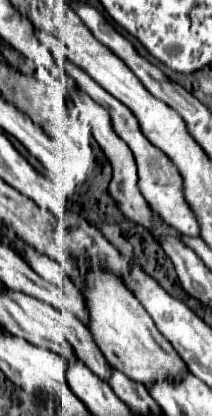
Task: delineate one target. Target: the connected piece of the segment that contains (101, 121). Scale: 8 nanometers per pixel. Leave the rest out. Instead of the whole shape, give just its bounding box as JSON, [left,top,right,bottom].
[87,100,147,226]

